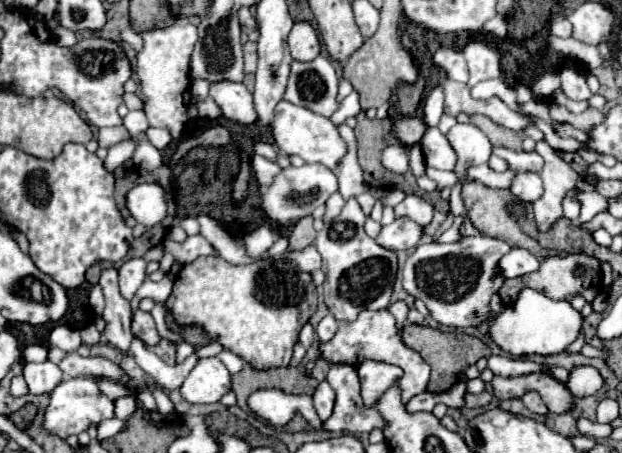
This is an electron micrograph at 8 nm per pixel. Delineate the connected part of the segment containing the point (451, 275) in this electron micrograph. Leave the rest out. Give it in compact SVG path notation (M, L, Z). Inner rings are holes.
M476 235L476 237L460 237L460 241L454 243L422 243L414 249L414 253L406 259L404 265L404 289L416 297L422 299L430 311L430 317L446 327L480 327L490 319L490 297L500 291L502 283L506 281L502 277L502 271L498 267L498 261L510 251L512 247L502 241L488 235Z

